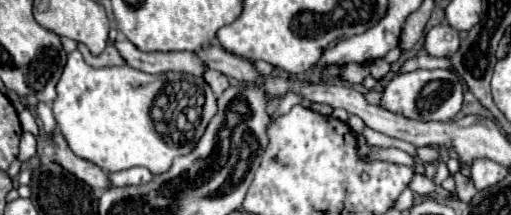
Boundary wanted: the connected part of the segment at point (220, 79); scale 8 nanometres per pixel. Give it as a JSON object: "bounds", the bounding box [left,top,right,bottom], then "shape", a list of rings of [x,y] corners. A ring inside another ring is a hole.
{"bounds":[204,69,230,97],"shape":[[[208,69],[208,71],[204,73],[204,81],[212,87],[212,91],[214,91],[216,97],[220,97],[220,95],[230,87],[230,79],[228,79],[224,73],[218,73],[218,71],[214,71],[214,69]]]}

